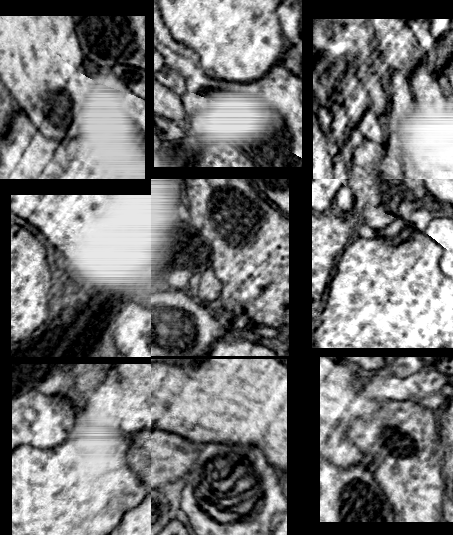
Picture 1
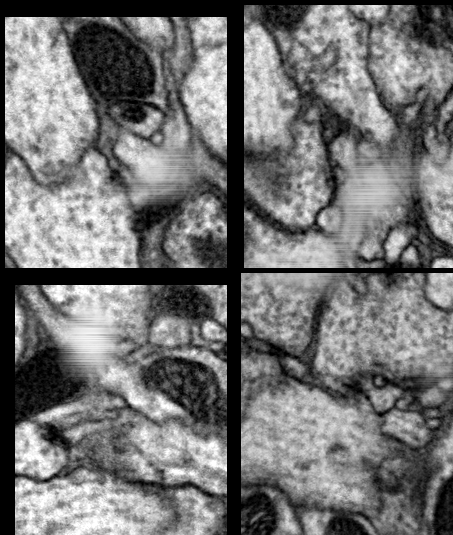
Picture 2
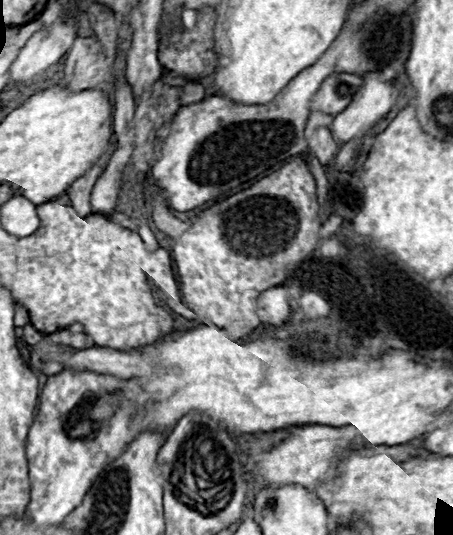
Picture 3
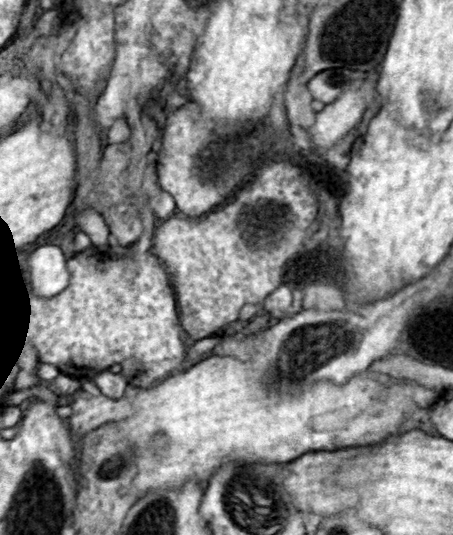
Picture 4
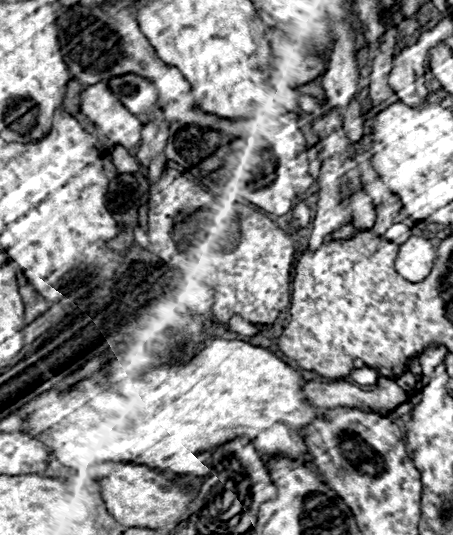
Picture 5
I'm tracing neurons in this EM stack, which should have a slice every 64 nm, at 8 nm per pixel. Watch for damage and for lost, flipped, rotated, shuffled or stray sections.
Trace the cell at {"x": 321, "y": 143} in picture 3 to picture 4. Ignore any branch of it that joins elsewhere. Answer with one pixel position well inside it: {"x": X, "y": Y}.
{"x": 298, "y": 103}

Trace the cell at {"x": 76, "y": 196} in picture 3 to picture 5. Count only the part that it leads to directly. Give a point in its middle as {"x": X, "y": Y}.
{"x": 388, "y": 207}

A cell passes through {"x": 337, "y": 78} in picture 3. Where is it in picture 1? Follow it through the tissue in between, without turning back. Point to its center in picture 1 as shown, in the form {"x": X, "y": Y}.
{"x": 139, "y": 81}

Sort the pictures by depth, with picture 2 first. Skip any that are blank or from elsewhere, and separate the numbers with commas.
2, 4, 1, 5, 3

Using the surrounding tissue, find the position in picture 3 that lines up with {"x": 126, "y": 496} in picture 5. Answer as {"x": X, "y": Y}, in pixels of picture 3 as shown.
{"x": 306, "y": 458}

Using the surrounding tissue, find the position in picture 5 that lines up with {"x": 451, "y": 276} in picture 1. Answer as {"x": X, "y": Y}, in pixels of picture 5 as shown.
{"x": 408, "y": 280}

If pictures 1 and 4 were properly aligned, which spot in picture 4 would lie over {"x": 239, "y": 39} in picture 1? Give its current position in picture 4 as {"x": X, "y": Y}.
{"x": 229, "y": 71}

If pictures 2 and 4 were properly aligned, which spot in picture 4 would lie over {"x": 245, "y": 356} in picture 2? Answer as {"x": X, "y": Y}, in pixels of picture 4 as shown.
{"x": 248, "y": 337}

